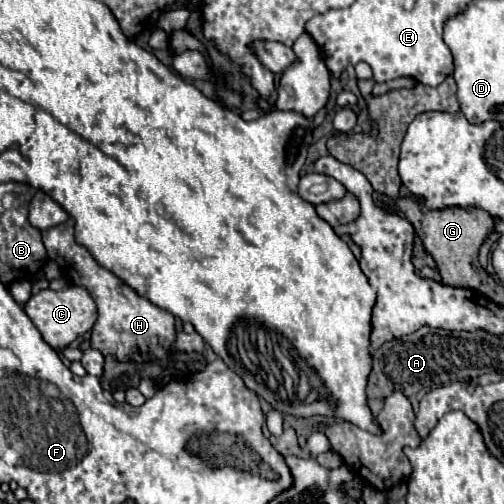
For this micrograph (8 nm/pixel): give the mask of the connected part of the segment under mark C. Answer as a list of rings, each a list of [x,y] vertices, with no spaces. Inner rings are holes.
[[[68,287],[62,291],[42,289],[24,303],[24,311],[52,349],[68,347],[76,337],[88,333],[96,321],[96,303],[84,287]]]

